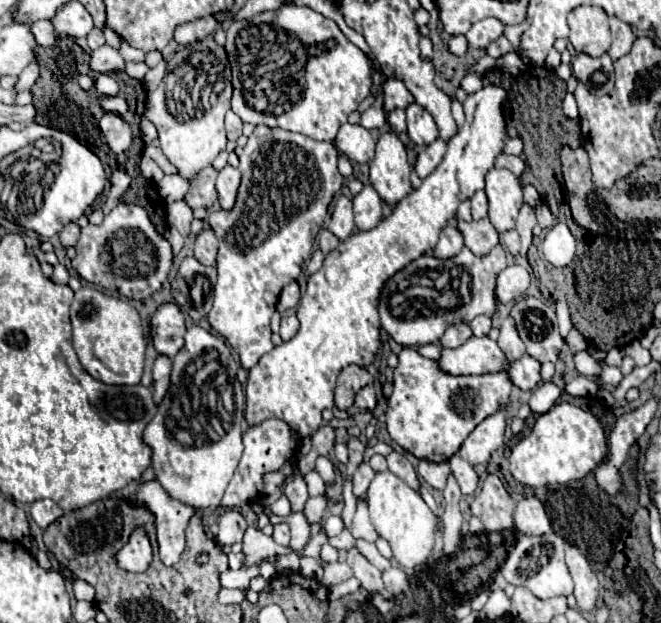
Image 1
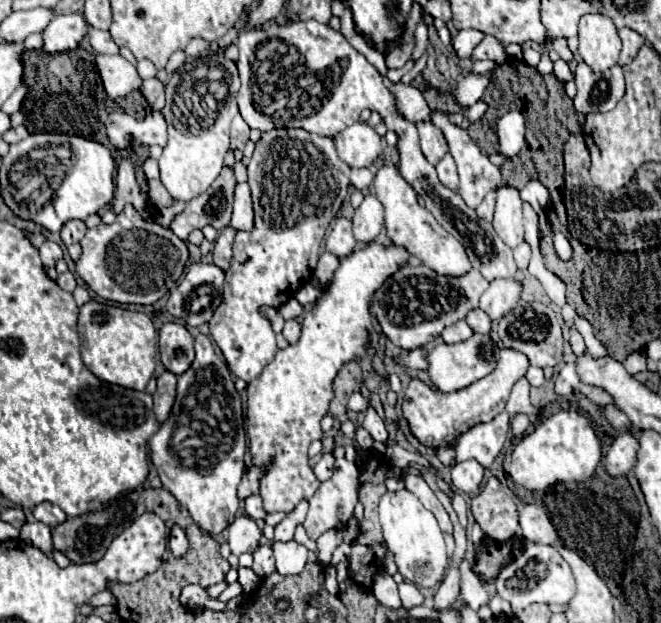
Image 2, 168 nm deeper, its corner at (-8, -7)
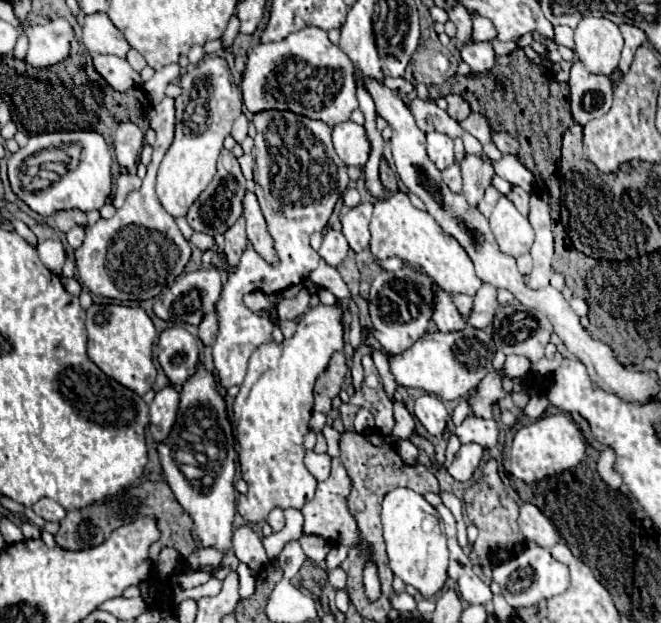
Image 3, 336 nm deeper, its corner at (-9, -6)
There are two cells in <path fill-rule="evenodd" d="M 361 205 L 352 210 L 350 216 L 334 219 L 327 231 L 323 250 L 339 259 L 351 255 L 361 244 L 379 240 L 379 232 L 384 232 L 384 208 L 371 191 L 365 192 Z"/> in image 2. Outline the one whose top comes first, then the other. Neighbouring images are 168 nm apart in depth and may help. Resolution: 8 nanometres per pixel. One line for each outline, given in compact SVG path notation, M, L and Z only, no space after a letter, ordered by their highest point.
M371 191L365 192L361 205L352 210L349 218L352 222L354 239L359 245L379 240L379 232L384 232L384 208Z
M342 215L337 216L327 231L323 250L337 256L339 259L344 259L358 248L359 243L354 239L352 222L349 216L341 217Z

